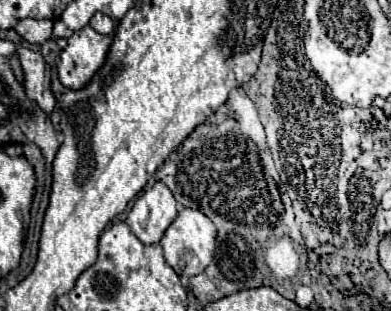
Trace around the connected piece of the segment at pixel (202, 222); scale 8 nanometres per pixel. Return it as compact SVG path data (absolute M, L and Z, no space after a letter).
M184 208L184 210L180 210L178 218L168 226L164 238L160 240L160 246L164 250L166 264L172 266L176 274L180 274L180 276L202 274L206 270L206 266L212 262L212 256L216 250L216 226L200 210Z

